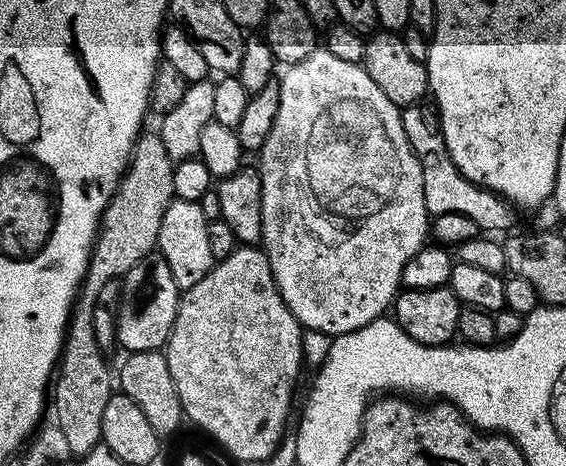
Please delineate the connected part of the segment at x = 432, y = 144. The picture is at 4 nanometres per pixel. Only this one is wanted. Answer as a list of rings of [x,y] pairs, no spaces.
[[[419,104],[403,106],[401,112],[404,136],[408,136],[408,144],[416,156],[416,160],[420,160],[420,172],[424,176],[424,204],[427,215],[460,212],[460,216],[471,218],[478,226],[479,231],[513,231],[515,229],[515,211],[510,203],[498,194],[493,194],[486,187],[477,186],[475,182],[468,180],[462,175],[460,168],[456,168],[456,164],[452,164],[452,156],[448,152],[446,141],[442,135],[442,121],[438,118],[437,109],[430,104]]]

